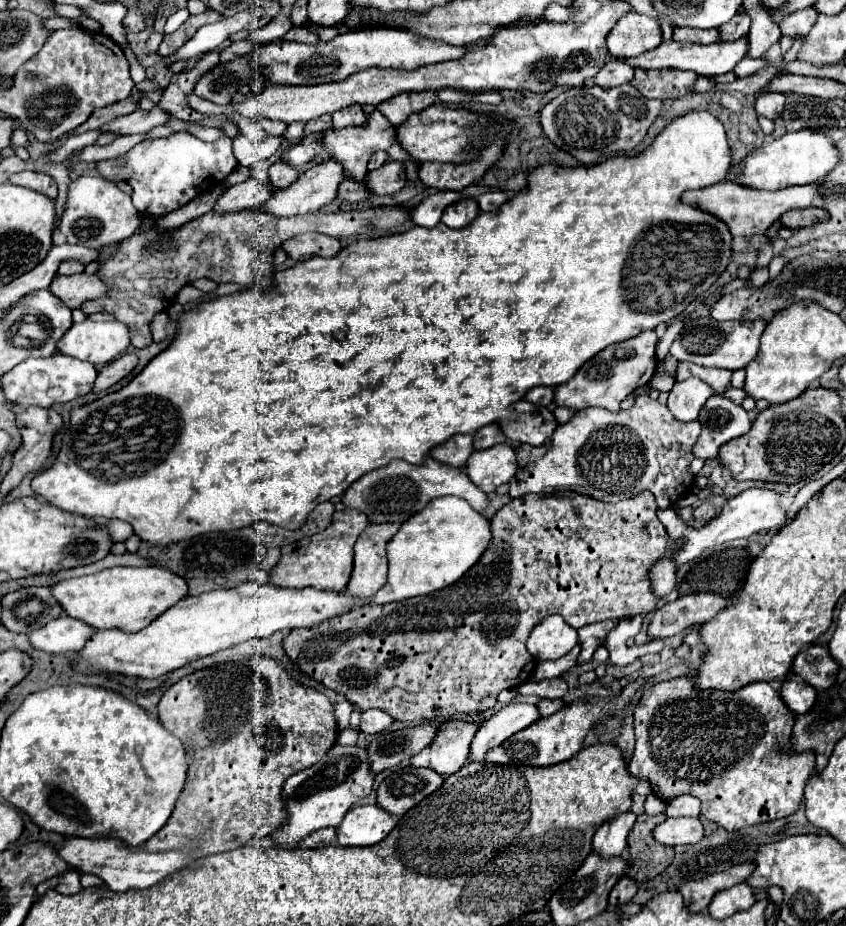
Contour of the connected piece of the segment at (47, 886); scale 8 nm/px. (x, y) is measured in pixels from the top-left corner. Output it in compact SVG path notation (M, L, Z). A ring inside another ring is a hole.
M68 870L62 876L46 880L46 882L42 882L36 888L36 896L42 898L48 890L56 890L60 894L76 894L76 892L82 890L82 886L80 886L80 874L76 870Z

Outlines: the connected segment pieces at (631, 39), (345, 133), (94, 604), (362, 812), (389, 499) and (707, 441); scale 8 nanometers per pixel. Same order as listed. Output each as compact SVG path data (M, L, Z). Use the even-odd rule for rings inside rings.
M638 12L624 14L608 34L608 52L614 58L640 56L662 42L656 18Z
M375 109L368 118L366 126L348 126L348 128L326 128L320 130L320 140L324 144L324 148L330 152L330 158L334 158L334 162L342 162L344 170L346 170L346 178L352 180L364 180L368 174L368 160L374 154L374 150L386 150L392 142L394 142L394 126Z
M114 566L90 576L62 580L52 586L52 594L68 616L82 620L92 628L122 628L126 632L138 632L182 600L188 594L188 586L184 578L160 566Z
M380 806L352 808L336 828L340 846L372 846L388 836L396 826L396 818Z
M432 460L432 464L424 462L422 466L410 466L408 462L390 462L388 466L372 470L370 474L358 478L358 482L354 482L354 486L350 486L350 490L344 492L342 502L348 508L362 510L362 514L366 514L372 524L386 524L386 522L404 524L410 516L426 508L430 500L440 496L464 498L478 512L484 510L488 504L488 496L470 482L464 470L444 466L436 460Z
M710 396L700 410L702 434L692 448L696 458L708 460L718 456L718 448L734 438L750 432L752 420L748 412L724 396Z

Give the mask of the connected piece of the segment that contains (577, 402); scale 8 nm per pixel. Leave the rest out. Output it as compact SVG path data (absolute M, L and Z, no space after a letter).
M644 330L642 334L618 342L618 344L610 344L608 348L604 348L600 354L596 354L594 358L590 358L576 374L574 378L570 378L568 382L560 384L556 388L556 398L554 402L558 406L568 406L568 408L588 408L588 406L602 406L608 410L618 410L620 402L630 396L634 390L646 386L650 382L650 378L656 374L656 342L658 336L654 330Z

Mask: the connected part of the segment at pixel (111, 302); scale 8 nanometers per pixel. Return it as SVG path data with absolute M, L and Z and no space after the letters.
M392 206L364 210L364 212L334 212L322 214L312 212L294 218L274 218L262 210L242 210L236 214L204 214L186 226L170 232L162 232L156 226L142 234L122 240L116 256L102 262L98 276L110 286L104 298L90 300L82 304L84 314L108 312L114 314L118 322L124 322L132 330L132 346L146 348L152 344L150 322L152 316L162 310L162 296L174 300L178 290L192 284L198 278L210 278L216 284L234 282L242 288L260 286L262 290L272 290L274 286L274 250L282 242L294 238L300 232L320 232L334 238L346 238L360 230L360 226L374 224L376 228L392 228L404 224L408 212Z

